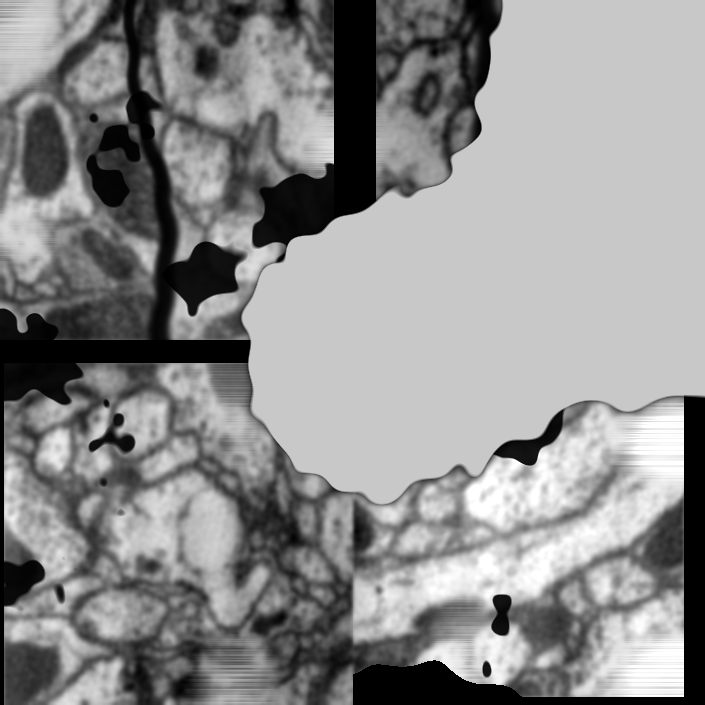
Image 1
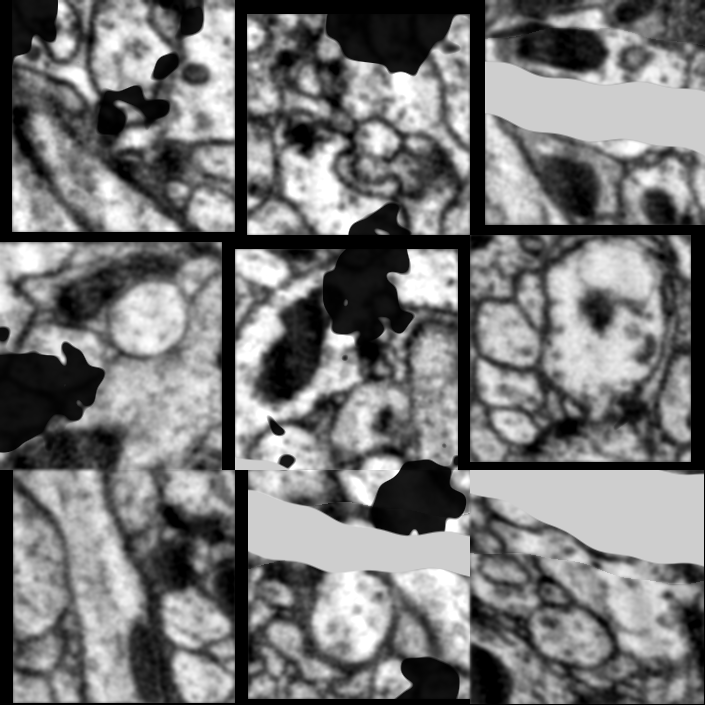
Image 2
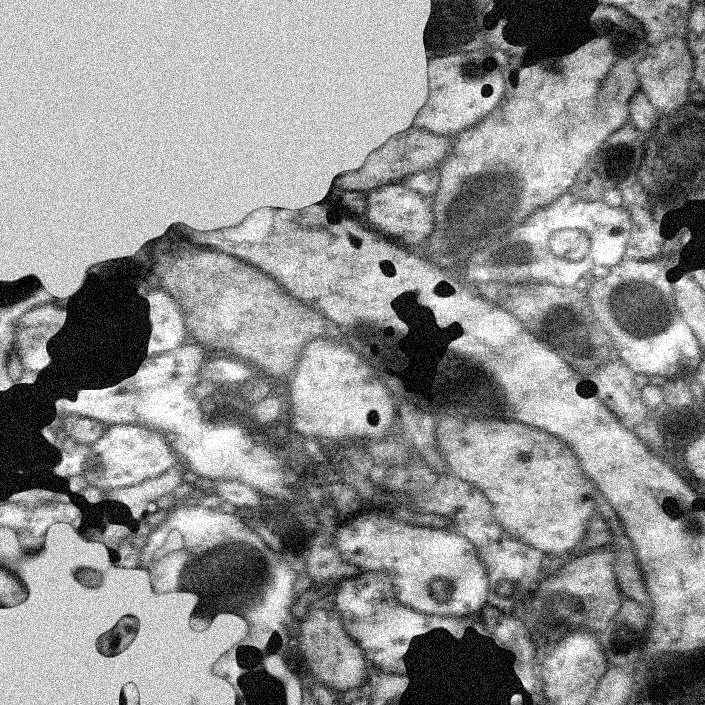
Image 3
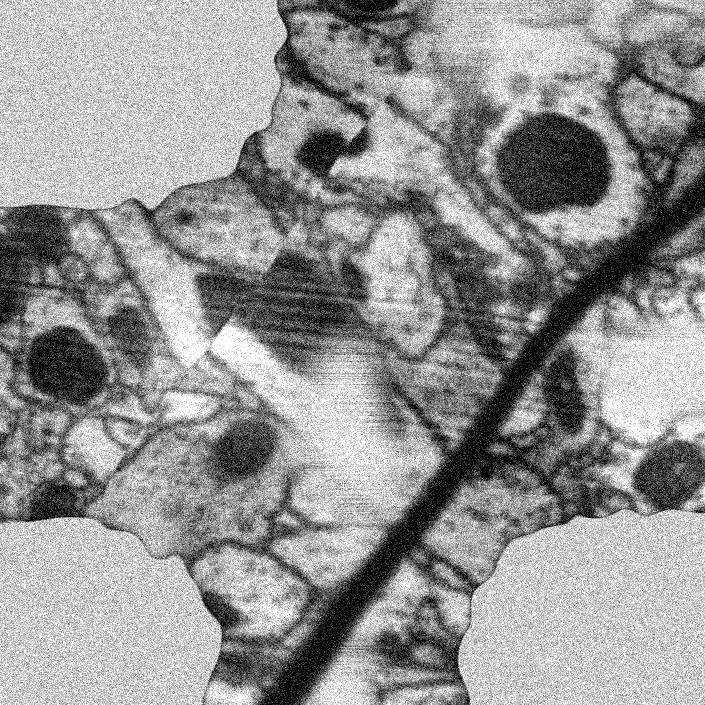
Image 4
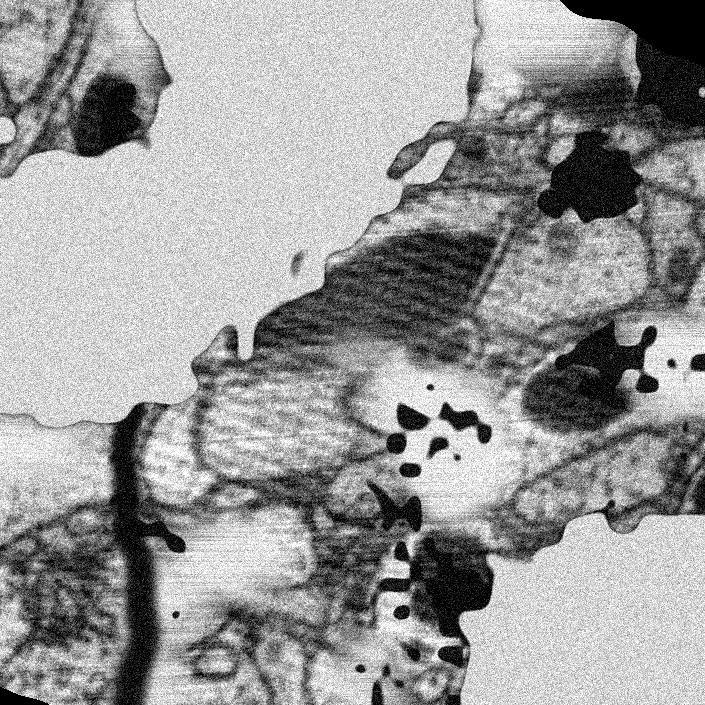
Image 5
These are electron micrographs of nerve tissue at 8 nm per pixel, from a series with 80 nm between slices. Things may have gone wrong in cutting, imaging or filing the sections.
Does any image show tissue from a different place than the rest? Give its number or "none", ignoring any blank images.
none

